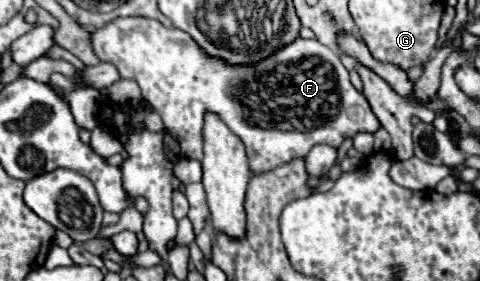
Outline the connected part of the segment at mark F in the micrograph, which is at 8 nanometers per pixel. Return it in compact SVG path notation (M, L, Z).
M136 16L116 18L110 24L104 24L90 32L90 42L94 44L94 54L102 62L114 64L122 78L138 82L142 100L160 114L164 128L174 136L174 140L178 140L182 154L194 160L202 160L202 124L206 112L218 112L222 122L244 142L252 174L268 172L270 168L278 168L294 158L304 158L316 144L338 148L346 138L354 138L358 132L374 134L382 128L366 96L352 86L340 56L318 40L298 38L258 64L226 64L226 60L206 56L188 32L166 28L152 18Z

